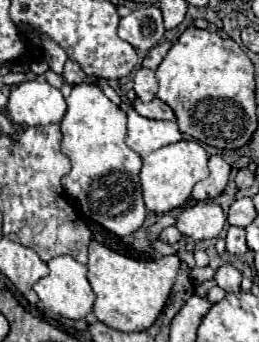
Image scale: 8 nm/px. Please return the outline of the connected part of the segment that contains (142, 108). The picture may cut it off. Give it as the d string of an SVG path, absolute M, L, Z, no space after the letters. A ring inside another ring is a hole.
M136 97L134 103L132 103L132 107L134 107L134 111L136 111L138 115L148 117L148 119L174 119L172 109L170 109L166 103L162 103L158 97L152 99L152 101L148 101L148 103L144 103L144 101L140 101L140 99Z

